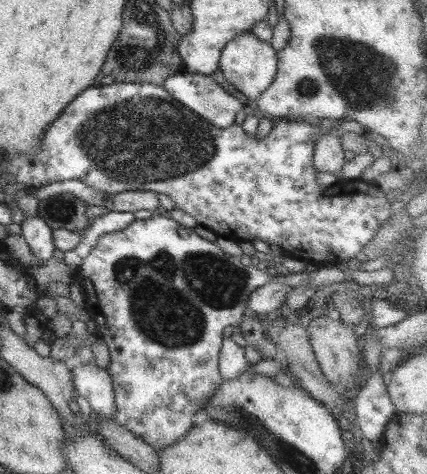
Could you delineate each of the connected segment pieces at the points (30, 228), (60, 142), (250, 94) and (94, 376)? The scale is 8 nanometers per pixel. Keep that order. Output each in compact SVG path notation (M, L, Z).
M37 215L25 218L20 223L21 235L29 247L29 252L44 265L53 256L53 246L51 240L51 228L47 226Z
M121 82L103 85L98 87L91 85L85 88L81 94L77 94L75 98L71 100L59 112L59 116L55 117L46 129L43 131L40 138L40 145L36 151L30 153L21 153L16 157L13 157L7 164L1 166L1 170L9 175L13 176L13 180L17 183L28 188L39 188L40 186L47 186L54 182L61 182L64 180L79 180L83 184L98 190L103 194L112 195L118 192L125 191L151 191L156 194L166 194L175 203L174 208L183 210L185 214L189 214L191 218L194 218L197 225L211 230L215 235L227 238L227 240L235 241L249 241L249 240L261 240L268 245L274 244L279 246L286 256L302 260L303 262L313 264L317 267L324 266L324 264L331 265L333 262L345 263L349 259L357 257L362 248L376 235L376 232L389 220L389 216L394 213L394 206L397 203L388 201L388 196L385 195L382 190L373 182L363 181L361 179L351 180L351 192L345 194L345 190L340 193L327 193L327 187L319 187L315 182L317 178L317 172L313 168L312 152L314 142L319 135L323 135L321 129L313 127L308 122L308 119L298 119L297 121L287 121L286 119L273 120L273 126L271 131L263 137L258 139L256 136L251 136L247 133L243 133L243 130L238 125L231 125L224 129L215 128L212 124L209 124L206 120L203 120L198 114L191 112L185 106L180 105L175 101L162 86L157 86L149 83L145 84L133 84L133 82Z
M243 33L229 40L221 50L219 58L219 70L223 78L238 90L247 100L257 100L276 74L277 56L269 43L262 42L255 35Z
M93 362L73 366L70 371L76 394L87 400L93 410L93 415L103 419L111 418L115 410L114 390L108 372Z

